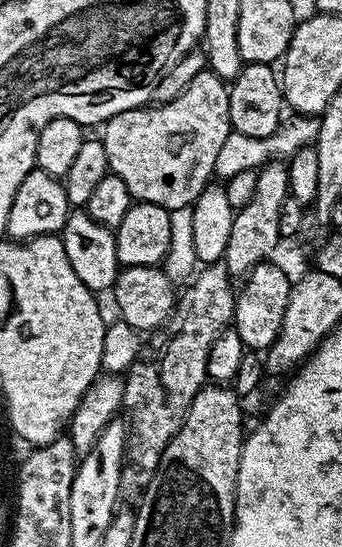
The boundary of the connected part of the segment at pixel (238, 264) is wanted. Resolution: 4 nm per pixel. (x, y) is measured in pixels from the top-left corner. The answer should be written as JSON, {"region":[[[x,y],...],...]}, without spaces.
{"region":[[[276,162],[263,165],[257,172],[255,194],[247,206],[236,209],[231,222],[231,234],[227,238],[227,250],[223,257],[229,266],[229,275],[244,278],[255,265],[266,261],[272,254],[278,239],[280,211],[289,196],[289,169],[284,163]]]}

